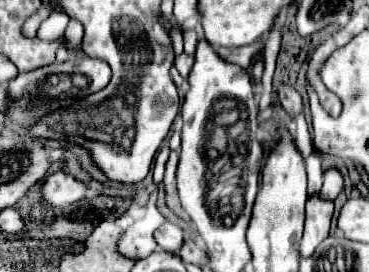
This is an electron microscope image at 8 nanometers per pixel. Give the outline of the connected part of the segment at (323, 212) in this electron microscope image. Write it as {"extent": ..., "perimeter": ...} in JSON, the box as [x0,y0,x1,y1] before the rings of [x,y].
{"extent":[300,198,334,256],"perimeter":[[[310,198],[306,202],[306,228],[300,244],[302,256],[312,256],[318,244],[328,236],[332,212],[334,212],[334,204],[330,200]]]}

